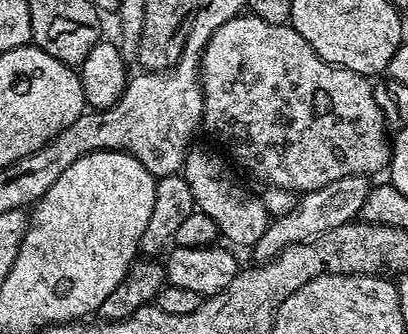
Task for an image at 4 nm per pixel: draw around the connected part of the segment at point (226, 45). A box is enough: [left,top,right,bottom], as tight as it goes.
[201,16,392,192]

